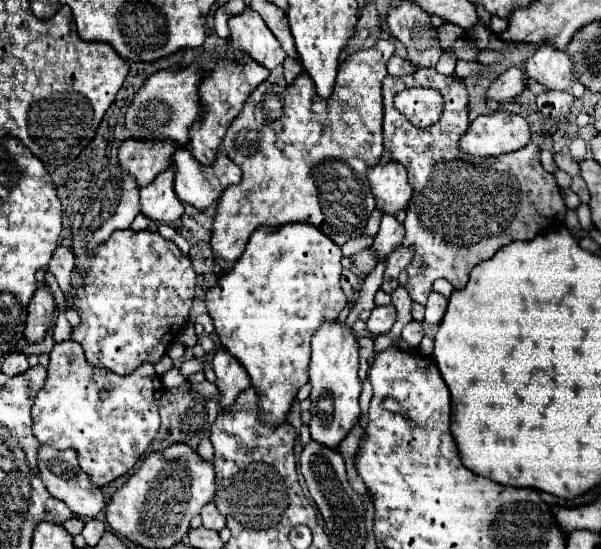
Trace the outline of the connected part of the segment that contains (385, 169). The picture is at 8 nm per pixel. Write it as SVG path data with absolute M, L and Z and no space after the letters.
M394 160L376 164L368 172L370 188L376 198L376 208L384 214L398 214L406 208L412 196L406 168Z

